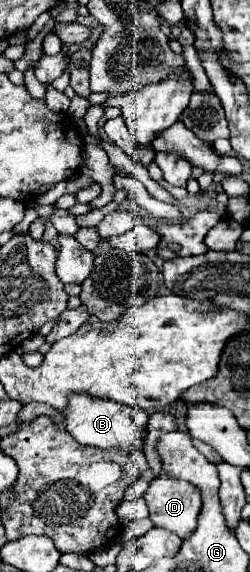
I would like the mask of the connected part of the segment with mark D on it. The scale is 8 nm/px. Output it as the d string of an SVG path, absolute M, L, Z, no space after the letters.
M161 472L161 476L157 476L147 492L145 492L145 502L149 506L149 518L151 522L157 526L157 528L163 528L163 530L173 530L181 540L189 538L195 528L197 528L197 518L199 518L199 510L203 506L201 502L201 496L199 496L199 488L197 486L191 486L189 482L183 482L183 480L175 480L175 478L169 478L165 472Z

